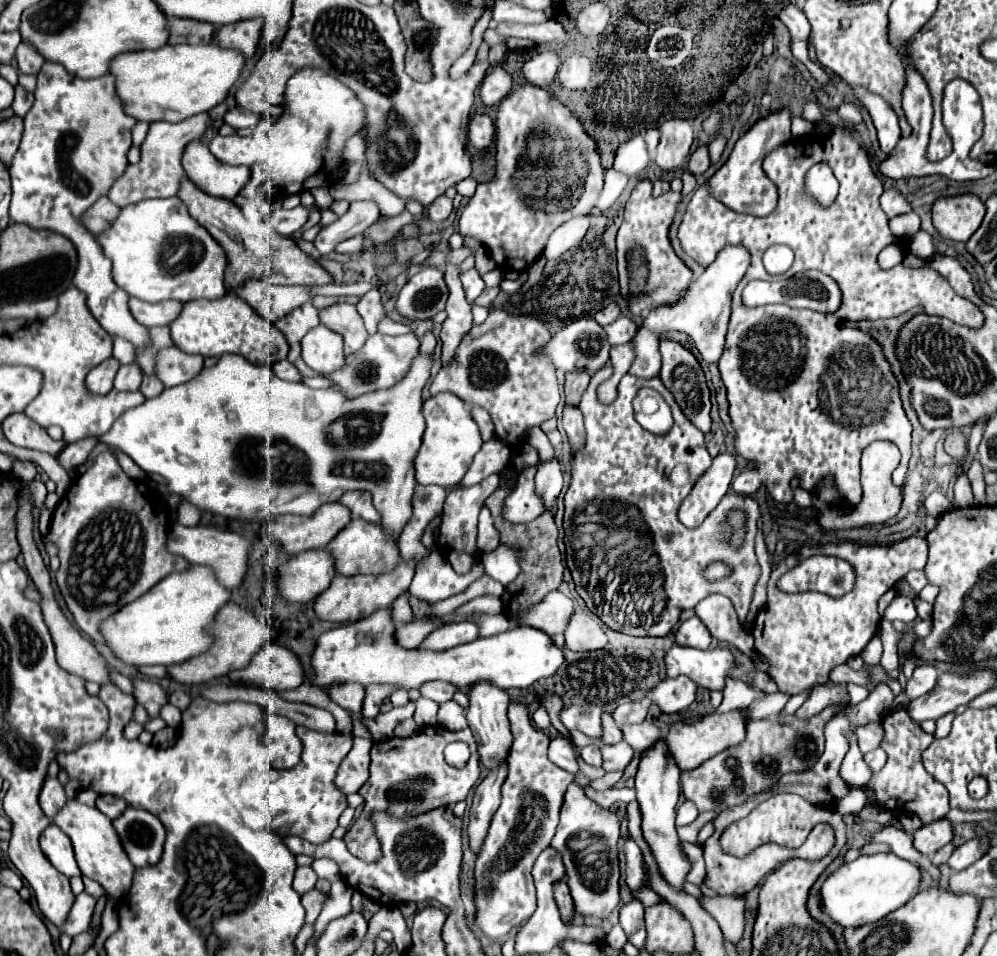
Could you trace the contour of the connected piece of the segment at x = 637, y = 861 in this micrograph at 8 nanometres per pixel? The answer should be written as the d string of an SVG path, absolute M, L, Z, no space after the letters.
M631 839L625 843L625 857L627 857L627 885L633 891L639 891L645 887L643 855L641 855L641 849Z

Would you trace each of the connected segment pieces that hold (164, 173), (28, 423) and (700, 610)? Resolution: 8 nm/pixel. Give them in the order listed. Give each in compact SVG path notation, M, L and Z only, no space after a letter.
M201 113L193 115L181 123L167 123L167 121L155 121L149 127L147 139L141 145L141 161L137 165L129 165L125 175L117 179L117 183L109 191L109 199L119 205L127 207L133 203L139 203L143 199L155 199L155 197L173 197L179 191L179 181L185 175L181 167L181 155L183 149L205 135L205 131L211 125L211 115Z
M25 413L9 415L1 425L3 425L5 437L17 447L45 451L53 457L57 457L61 453L61 449L65 447L63 441L49 439L47 431L43 427L37 427L37 423L33 423Z
M725 595L705 597L695 607L695 613L703 621L703 625L709 627L711 637L715 637L721 643L729 643L745 655L757 659L757 653L753 649L753 635L739 625L733 603Z

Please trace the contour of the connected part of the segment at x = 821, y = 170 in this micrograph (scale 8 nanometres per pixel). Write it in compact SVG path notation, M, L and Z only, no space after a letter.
M813 165L805 175L805 193L811 195L821 207L831 207L839 191L839 182L832 170L825 165Z

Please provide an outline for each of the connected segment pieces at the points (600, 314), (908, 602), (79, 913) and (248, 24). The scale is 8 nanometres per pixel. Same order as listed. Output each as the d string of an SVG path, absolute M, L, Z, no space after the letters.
M609 303L605 309L601 309L601 311L597 311L595 313L595 321L601 325L601 327L607 327L609 323L613 323L617 317L619 317L619 307L617 307L617 303Z
M897 595L897 597L891 601L891 605L885 609L885 619L887 619L887 621L899 619L899 621L903 621L903 623L909 625L909 623L913 623L917 617L919 617L919 615L917 615L917 607L915 607L913 599L911 599L911 597L905 597L905 595Z
M79 893L77 899L75 899L75 905L69 913L69 919L65 921L65 933L75 937L79 935L81 931L87 931L89 929L89 923L93 919L93 913L95 913L95 903L97 899L93 899L89 893Z
M263 19L253 21L237 21L231 25L223 25L217 29L217 45L221 47L237 47L245 51L247 57L253 57L263 39Z

